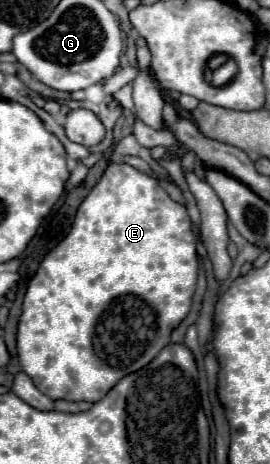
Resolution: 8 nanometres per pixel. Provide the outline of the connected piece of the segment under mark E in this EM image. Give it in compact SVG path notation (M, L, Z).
M111 162L107 170L103 172L99 184L91 190L91 194L81 202L73 228L67 234L67 238L51 250L45 260L41 262L37 274L31 278L27 286L27 294L23 300L23 314L19 318L17 326L17 358L23 368L33 380L33 384L51 400L85 400L85 402L97 402L101 396L105 396L123 376L137 372L139 368L147 366L161 350L169 344L169 336L173 328L179 326L179 322L189 314L191 308L191 296L195 292L197 284L197 250L195 250L195 236L191 230L191 220L187 216L187 208L183 204L173 202L167 192L147 174L135 170L129 164L115 164Z

